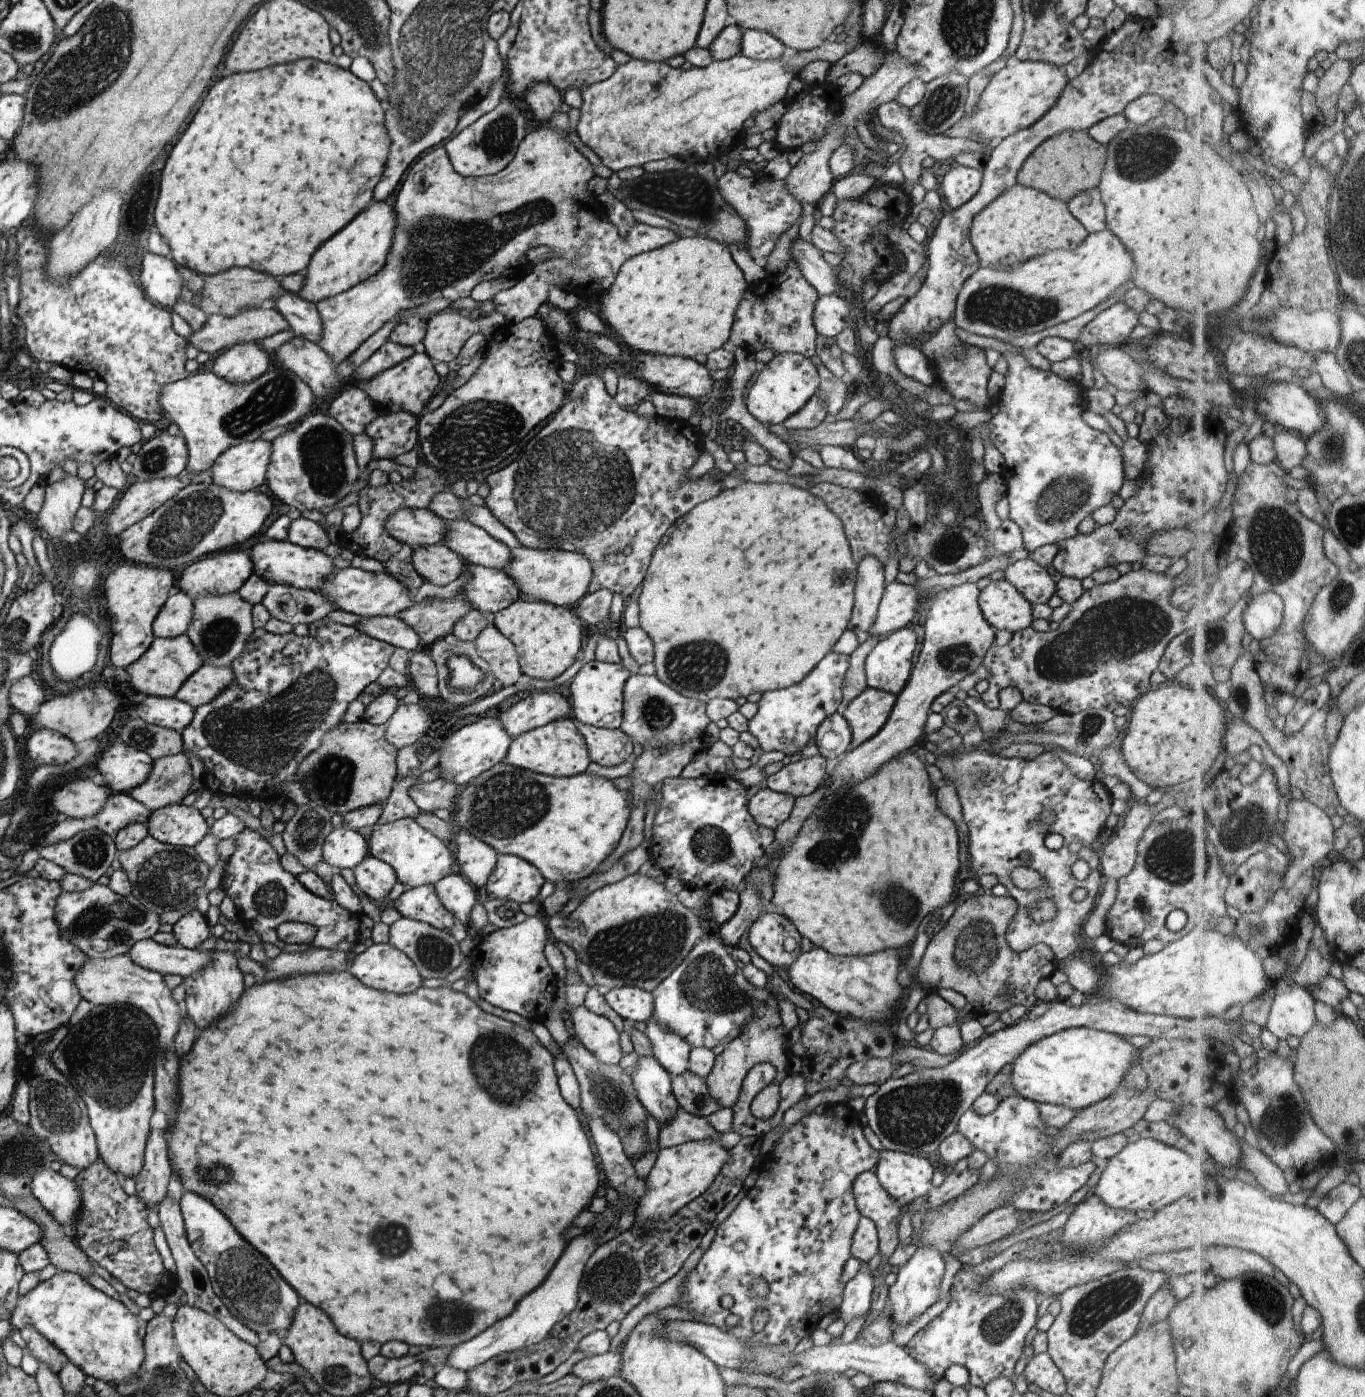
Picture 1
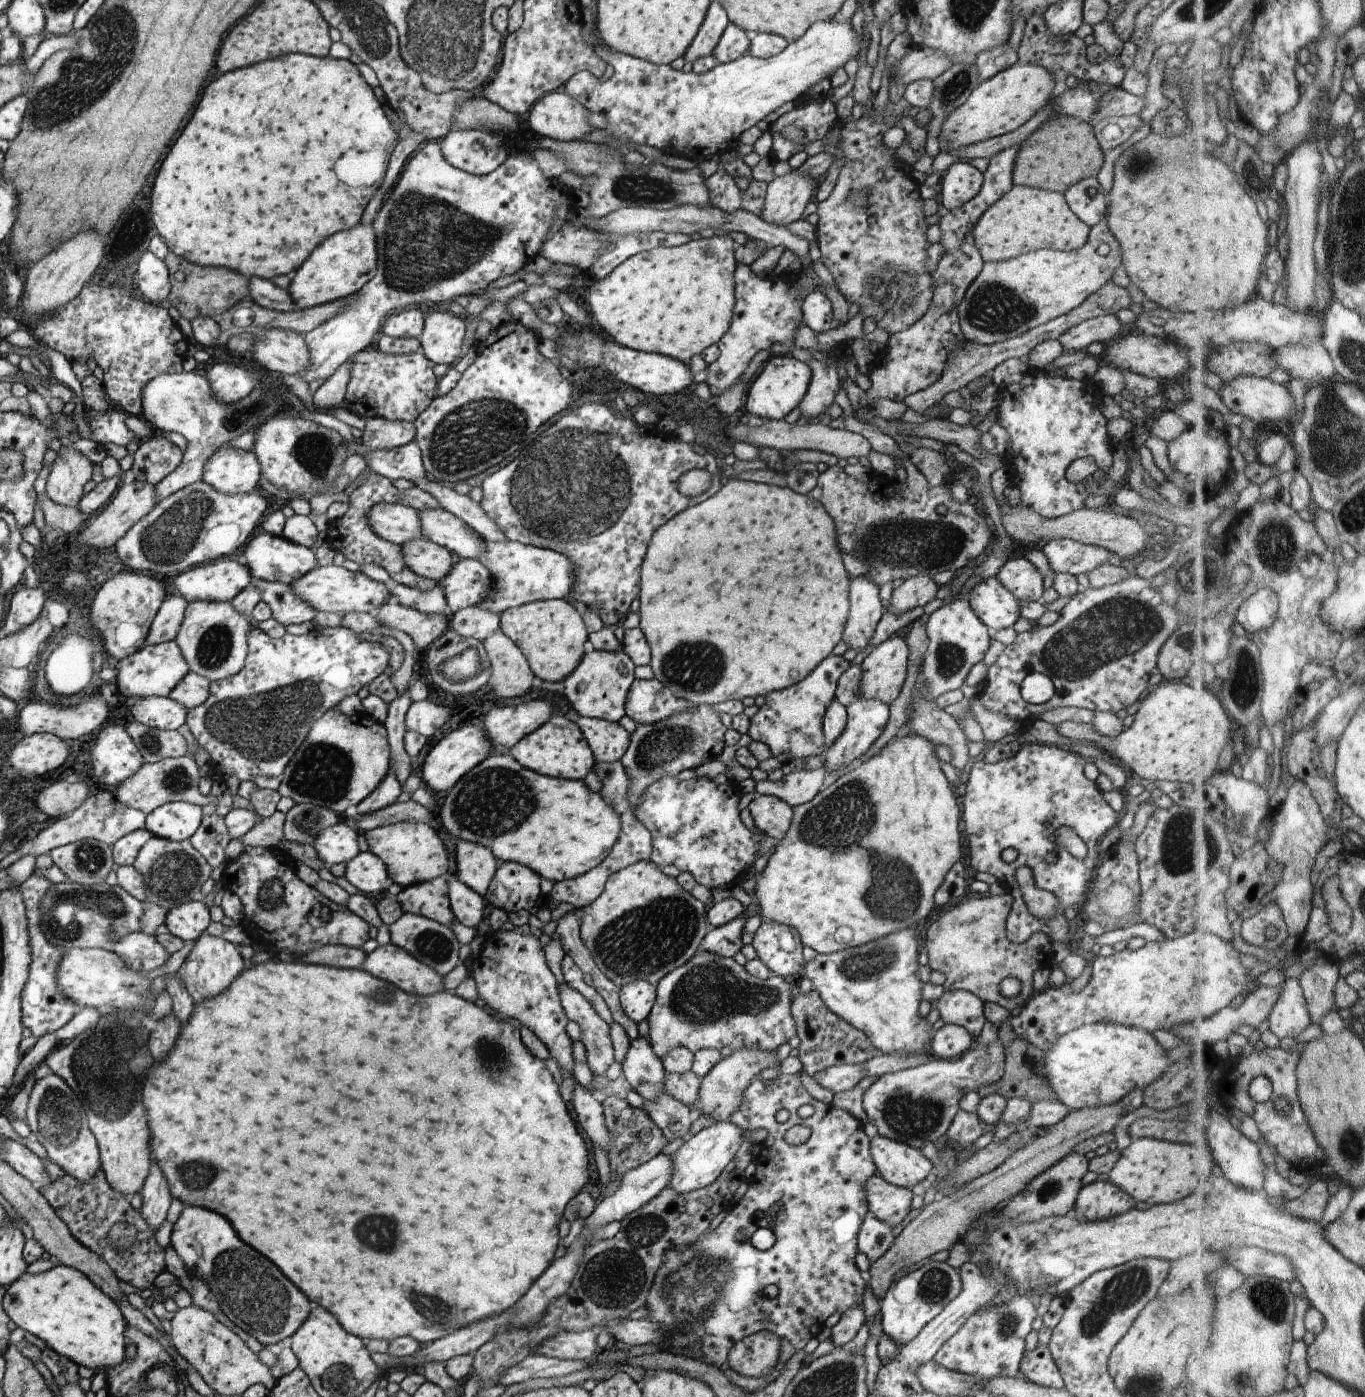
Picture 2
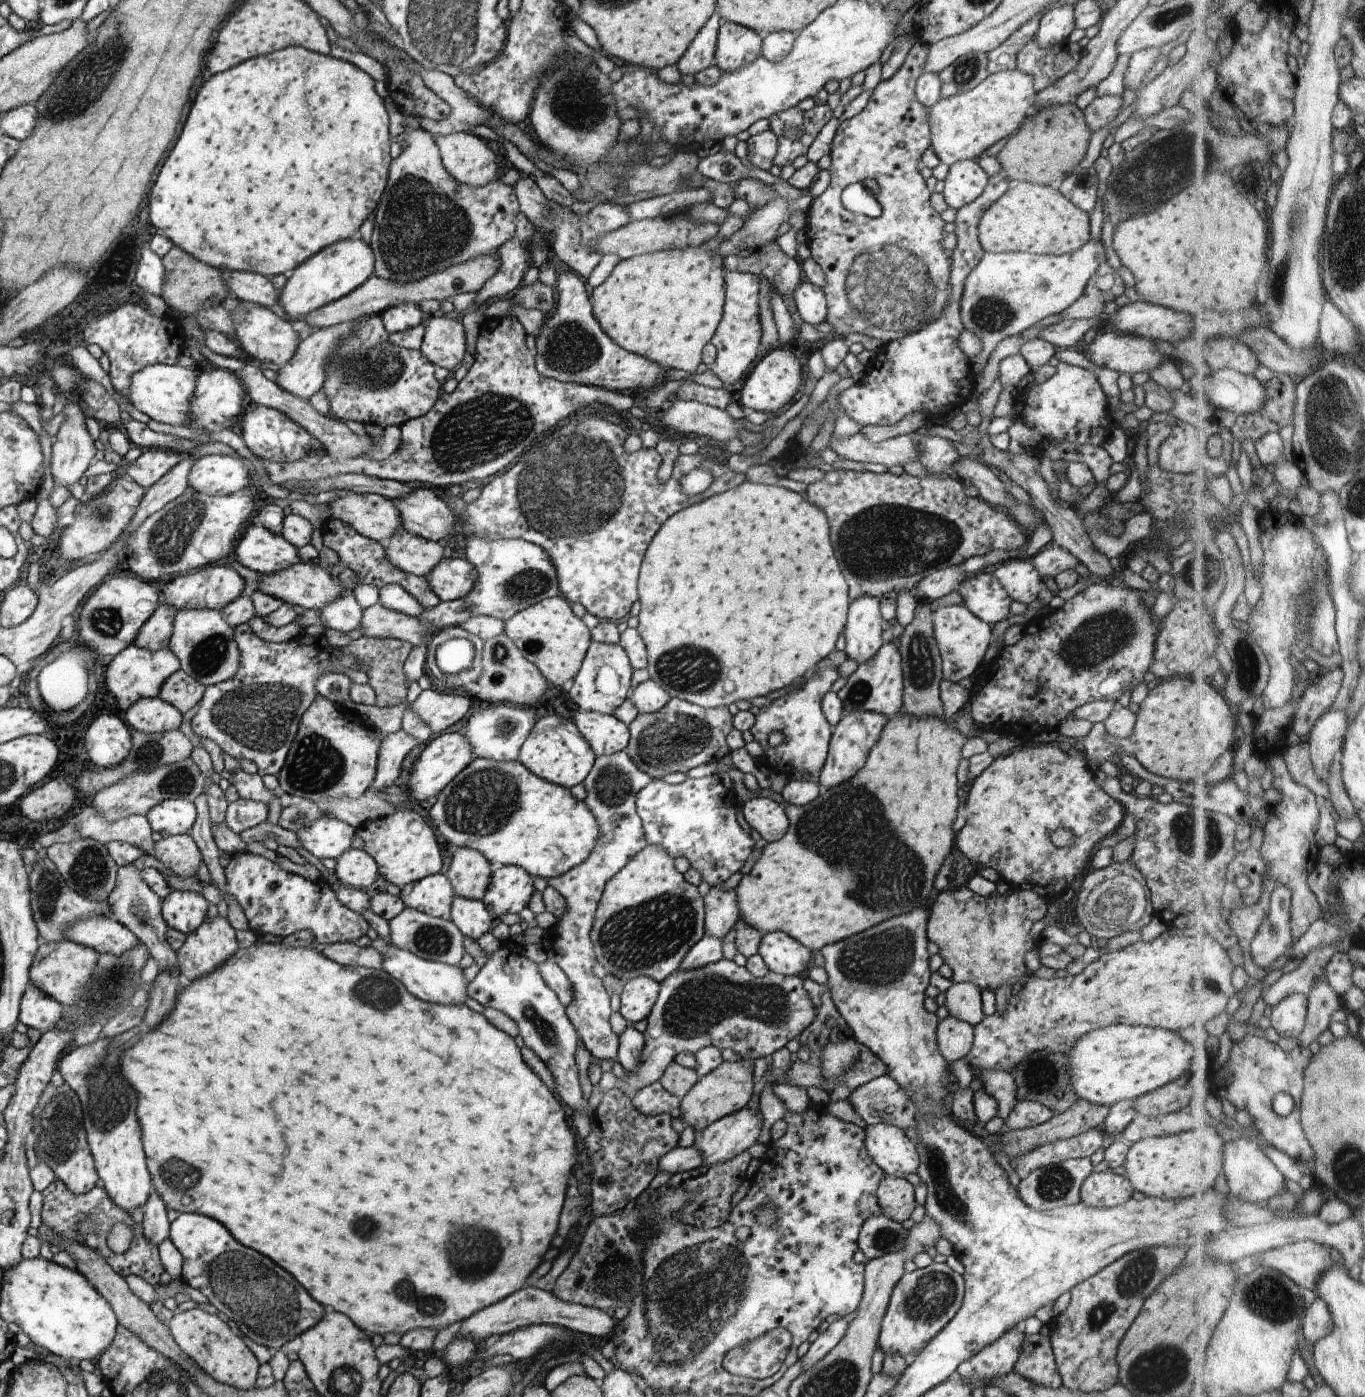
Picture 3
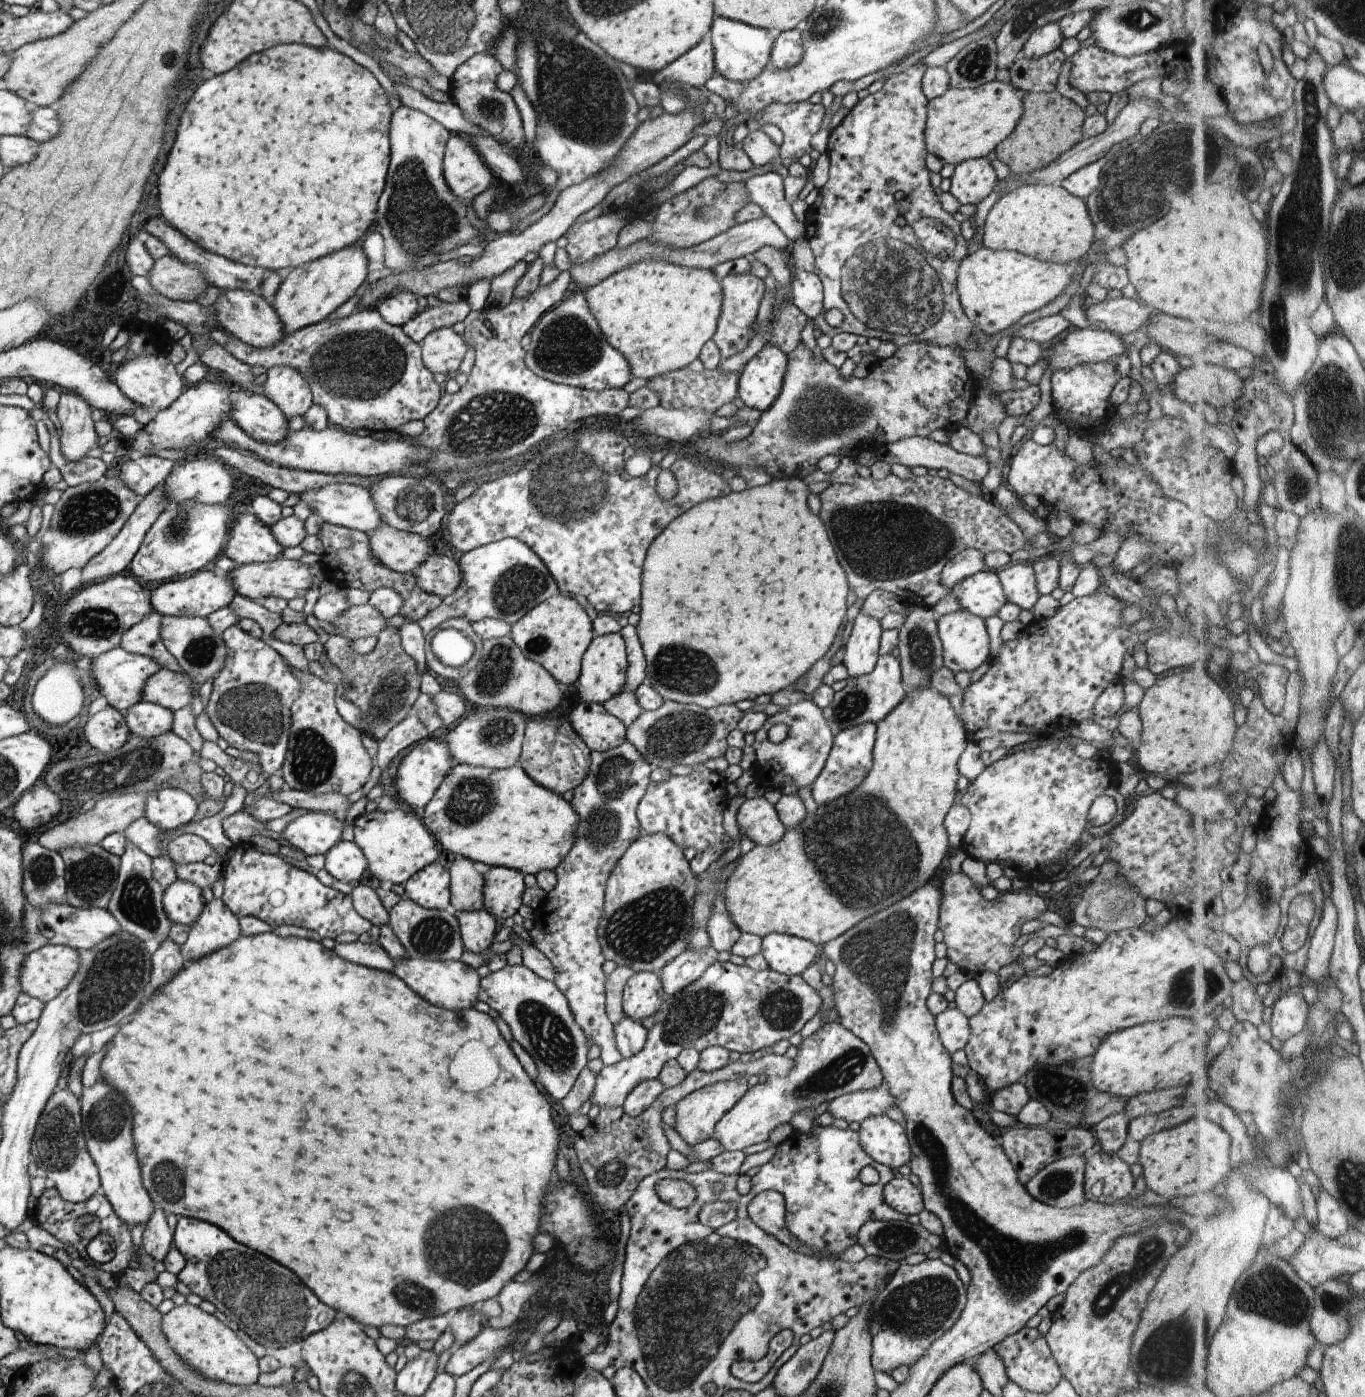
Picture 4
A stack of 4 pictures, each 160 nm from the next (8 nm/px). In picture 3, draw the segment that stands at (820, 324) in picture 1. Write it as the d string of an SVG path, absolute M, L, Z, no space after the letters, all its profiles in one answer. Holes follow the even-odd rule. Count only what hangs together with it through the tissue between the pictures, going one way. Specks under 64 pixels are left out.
M802 277L793 292L795 306L803 321L811 325L824 322L827 318L827 300L823 290Z

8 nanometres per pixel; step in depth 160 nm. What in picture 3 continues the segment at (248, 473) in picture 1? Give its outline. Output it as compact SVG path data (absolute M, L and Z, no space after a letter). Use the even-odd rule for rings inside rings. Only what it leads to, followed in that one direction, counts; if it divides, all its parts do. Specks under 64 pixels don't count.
M206 455L194 460L190 486L205 495L226 496L247 488L251 476L240 460L230 456Z

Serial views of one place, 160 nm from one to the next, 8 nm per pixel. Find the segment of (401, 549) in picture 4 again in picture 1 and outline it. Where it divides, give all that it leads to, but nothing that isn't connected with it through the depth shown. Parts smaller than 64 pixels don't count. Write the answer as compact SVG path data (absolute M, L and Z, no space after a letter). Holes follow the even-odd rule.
M444 542L415 547L412 564L422 578L438 586L454 582L467 567L461 556Z

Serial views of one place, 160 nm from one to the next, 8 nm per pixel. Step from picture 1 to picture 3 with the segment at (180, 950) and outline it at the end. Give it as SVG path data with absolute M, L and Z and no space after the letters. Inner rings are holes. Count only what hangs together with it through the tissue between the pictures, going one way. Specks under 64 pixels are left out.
M94 915L75 922L68 930L66 940L80 943L99 953L116 956L128 952L140 944L138 938L112 916Z

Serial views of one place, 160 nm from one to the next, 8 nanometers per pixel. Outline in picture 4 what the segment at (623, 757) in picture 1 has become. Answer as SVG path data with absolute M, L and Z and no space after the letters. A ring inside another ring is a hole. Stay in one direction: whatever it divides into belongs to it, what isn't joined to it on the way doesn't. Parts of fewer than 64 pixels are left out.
M582 701L568 720L591 751L604 752L626 741L625 724L609 713L603 704Z

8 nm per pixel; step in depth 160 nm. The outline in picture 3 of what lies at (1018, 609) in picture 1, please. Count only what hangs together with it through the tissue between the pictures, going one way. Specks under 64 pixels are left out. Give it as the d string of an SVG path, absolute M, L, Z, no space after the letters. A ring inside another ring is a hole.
M978 571L962 581L958 590L962 604L978 618L993 626L1006 620L1013 600L990 571Z

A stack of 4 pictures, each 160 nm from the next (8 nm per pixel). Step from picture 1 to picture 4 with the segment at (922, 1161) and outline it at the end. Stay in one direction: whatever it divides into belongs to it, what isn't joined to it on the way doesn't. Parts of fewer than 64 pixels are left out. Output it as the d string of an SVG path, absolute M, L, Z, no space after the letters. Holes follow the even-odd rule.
M887 1115L865 1118L857 1133L864 1152L895 1173L900 1166L909 1163L912 1151L906 1129Z

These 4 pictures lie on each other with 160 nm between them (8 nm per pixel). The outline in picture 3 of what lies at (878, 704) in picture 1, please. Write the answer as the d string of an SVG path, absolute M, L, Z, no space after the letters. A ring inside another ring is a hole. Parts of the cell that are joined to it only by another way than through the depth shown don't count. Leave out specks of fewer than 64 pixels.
M856 711L845 714L834 729L829 742L827 757L820 770L819 786L832 788L851 779L867 761L871 748L879 741L881 732L888 719L872 711Z

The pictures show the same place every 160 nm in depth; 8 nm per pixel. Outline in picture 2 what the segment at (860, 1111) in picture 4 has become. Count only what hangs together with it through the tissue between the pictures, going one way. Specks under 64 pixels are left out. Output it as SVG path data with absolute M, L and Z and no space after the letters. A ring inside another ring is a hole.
M999 1038L985 1044L974 1042L974 1046L955 1059L930 1057L923 1065L912 1064L910 1068L895 1073L886 1073L878 1077L863 1094L863 1109L867 1122L874 1124L877 1134L897 1140L908 1146L920 1149L926 1142L935 1143L938 1138L947 1134L954 1117L961 1110L960 1099L969 1092L980 1090L998 1082L1005 1073L1005 1050Z

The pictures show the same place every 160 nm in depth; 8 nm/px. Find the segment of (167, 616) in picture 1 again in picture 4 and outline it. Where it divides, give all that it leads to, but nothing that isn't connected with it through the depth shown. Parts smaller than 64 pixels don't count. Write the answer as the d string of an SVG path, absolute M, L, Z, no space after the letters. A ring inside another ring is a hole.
M153 611L123 634L120 646L129 653L154 659L164 669L186 674L175 655L167 649L167 645L163 642L162 618L163 615Z

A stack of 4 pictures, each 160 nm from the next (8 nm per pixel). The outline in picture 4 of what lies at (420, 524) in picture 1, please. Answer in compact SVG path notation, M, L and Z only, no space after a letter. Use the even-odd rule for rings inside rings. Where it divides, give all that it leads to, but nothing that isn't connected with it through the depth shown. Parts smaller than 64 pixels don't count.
M330 483L319 489L310 489L299 494L299 500L306 502L310 510L322 516L330 524L358 529L369 534L379 529L383 522L368 489L354 483Z

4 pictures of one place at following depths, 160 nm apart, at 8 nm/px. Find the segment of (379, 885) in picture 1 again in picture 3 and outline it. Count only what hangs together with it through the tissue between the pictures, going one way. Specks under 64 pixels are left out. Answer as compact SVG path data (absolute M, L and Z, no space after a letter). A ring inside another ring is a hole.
M350 848L336 859L337 878L346 886L368 888L379 876L376 861L364 849Z

